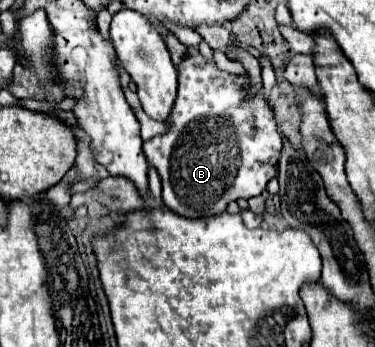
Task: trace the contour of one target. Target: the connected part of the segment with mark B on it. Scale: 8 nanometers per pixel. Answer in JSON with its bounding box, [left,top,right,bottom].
[143,54,281,218]

